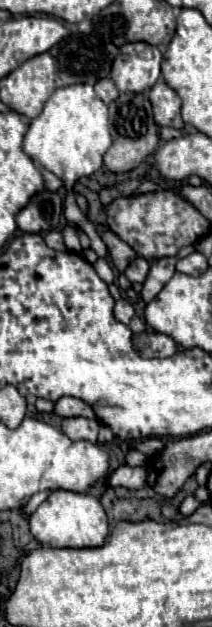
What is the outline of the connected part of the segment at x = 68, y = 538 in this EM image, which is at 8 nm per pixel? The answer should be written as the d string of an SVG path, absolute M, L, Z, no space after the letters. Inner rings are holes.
M52 491L50 497L32 513L30 517L30 533L36 541L50 547L100 547L108 537L108 519L100 505L100 501L88 493L74 491Z

